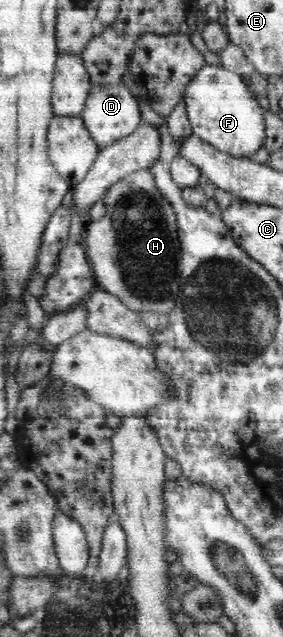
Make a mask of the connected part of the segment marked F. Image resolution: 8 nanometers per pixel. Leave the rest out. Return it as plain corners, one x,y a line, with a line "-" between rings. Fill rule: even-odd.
204,64
190,78
183,91
183,102
193,135
218,151
242,158
263,147
265,110
248,90
243,76
225,69
223,65

